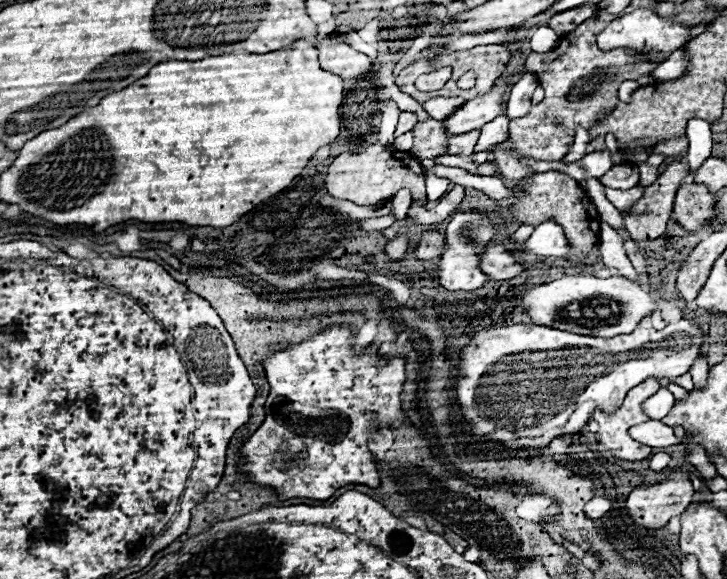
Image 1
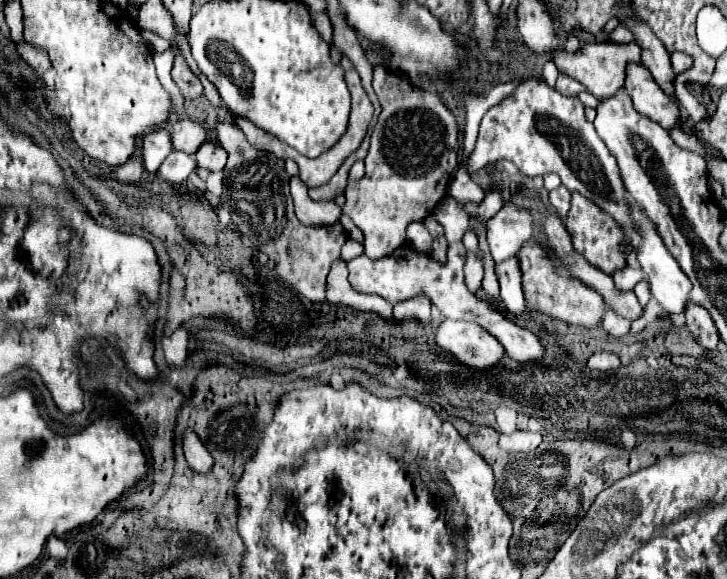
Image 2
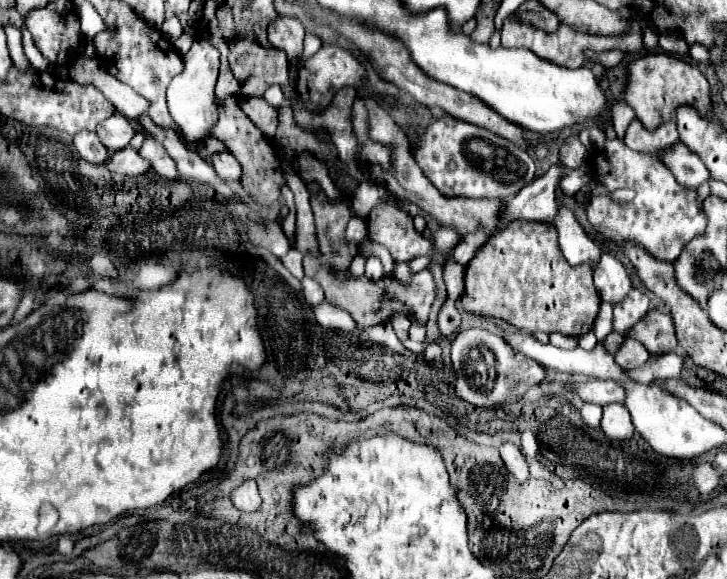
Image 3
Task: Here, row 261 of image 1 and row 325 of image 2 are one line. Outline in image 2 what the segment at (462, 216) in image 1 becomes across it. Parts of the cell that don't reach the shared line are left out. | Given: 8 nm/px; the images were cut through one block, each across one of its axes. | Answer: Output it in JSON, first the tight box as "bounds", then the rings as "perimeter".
{"bounds":[436,320,506,372],"perimeter":[[[444,320],[438,328],[436,344],[472,372],[492,370],[506,354],[502,344],[474,322]]]}

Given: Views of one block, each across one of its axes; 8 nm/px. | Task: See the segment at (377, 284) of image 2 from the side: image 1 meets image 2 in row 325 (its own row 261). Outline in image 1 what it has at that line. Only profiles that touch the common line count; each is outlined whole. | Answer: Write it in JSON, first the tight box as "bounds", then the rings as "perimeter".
{"bounds":[480,244,524,280],"perimeter":[[[504,244],[486,248],[486,252],[480,256],[480,266],[488,280],[510,280],[524,272],[524,266],[514,260],[512,250]]]}

